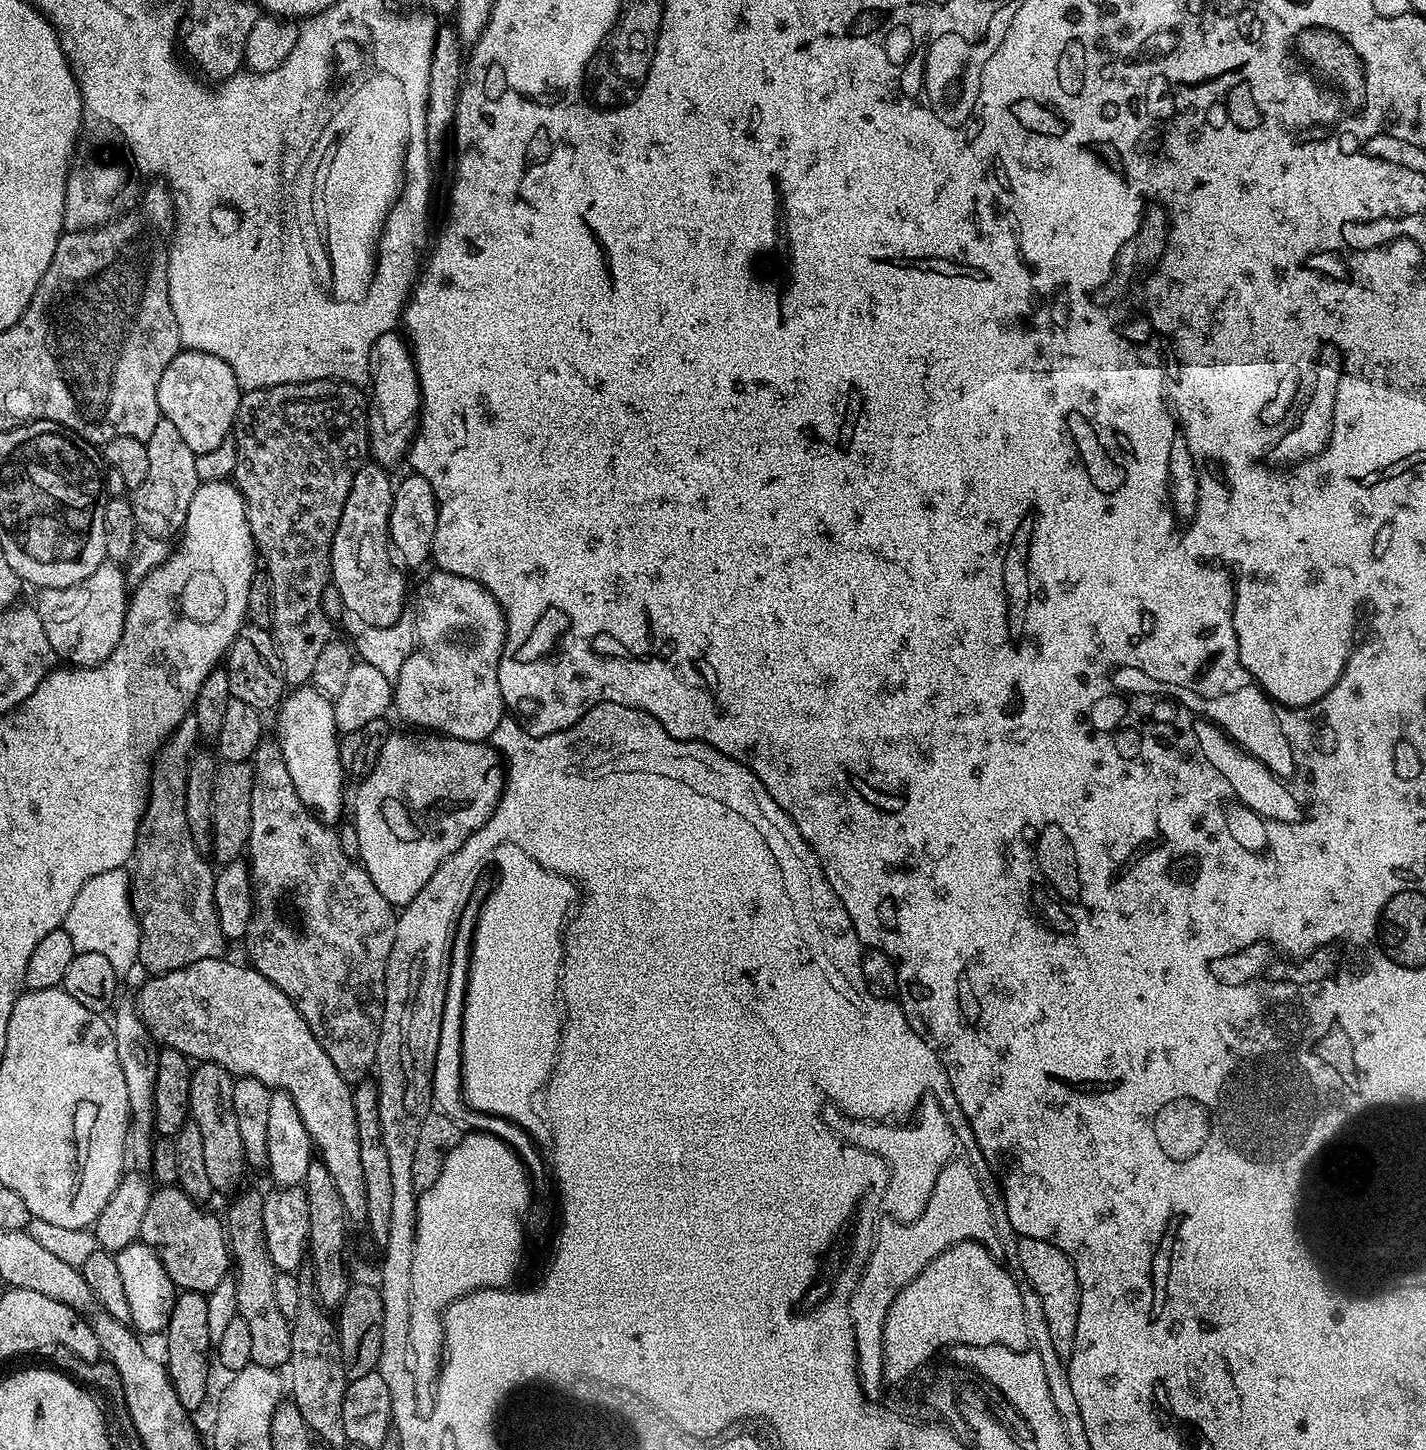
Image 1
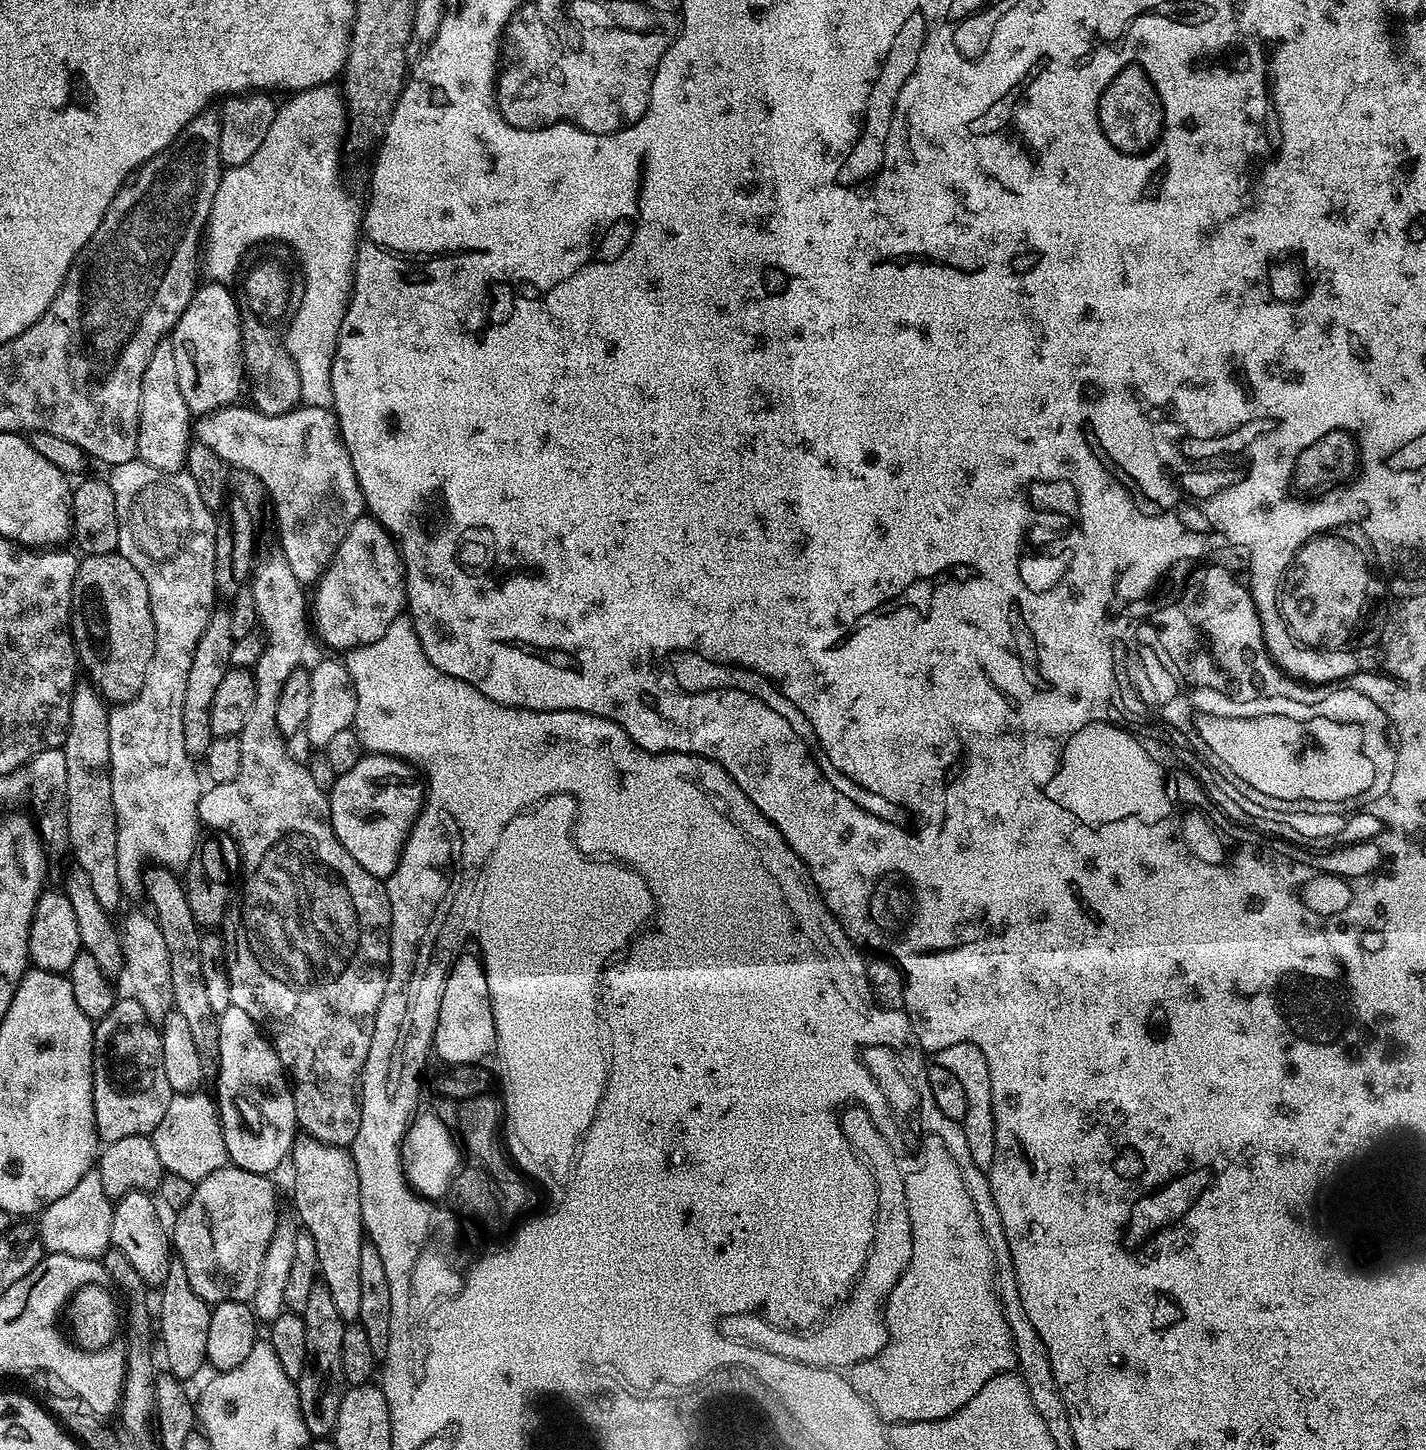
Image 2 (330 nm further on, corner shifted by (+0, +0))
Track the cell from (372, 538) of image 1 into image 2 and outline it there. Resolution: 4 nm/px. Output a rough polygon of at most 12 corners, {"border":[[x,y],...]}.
{"border":[[331,408],[197,415],[195,443],[253,472],[279,551],[315,585],[366,512]]}

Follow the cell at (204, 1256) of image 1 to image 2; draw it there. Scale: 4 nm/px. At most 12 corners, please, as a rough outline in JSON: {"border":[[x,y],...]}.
{"border":[[271,1175],[196,1184],[170,1240],[209,1306],[251,1302],[276,1221]]}

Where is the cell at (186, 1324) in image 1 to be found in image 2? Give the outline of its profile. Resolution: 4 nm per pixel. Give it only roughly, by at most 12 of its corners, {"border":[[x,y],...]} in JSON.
{"border":[[176,1258],[159,1285],[158,1338],[181,1382],[205,1367],[212,1308]]}

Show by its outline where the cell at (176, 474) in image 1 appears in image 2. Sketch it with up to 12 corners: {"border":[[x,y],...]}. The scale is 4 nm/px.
{"border":[[172,342],[142,374],[136,454],[185,467],[190,413]]}

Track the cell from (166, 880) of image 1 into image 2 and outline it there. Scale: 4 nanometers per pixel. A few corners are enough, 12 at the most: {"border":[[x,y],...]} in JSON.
{"border":[[186,470],[107,473],[154,658],[108,713],[118,866],[193,863],[186,677],[217,601]]}

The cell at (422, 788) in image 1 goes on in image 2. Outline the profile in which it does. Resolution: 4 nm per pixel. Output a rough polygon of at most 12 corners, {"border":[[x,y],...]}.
{"border":[[365,754],[326,815],[362,870],[386,878],[424,804],[417,769]]}

